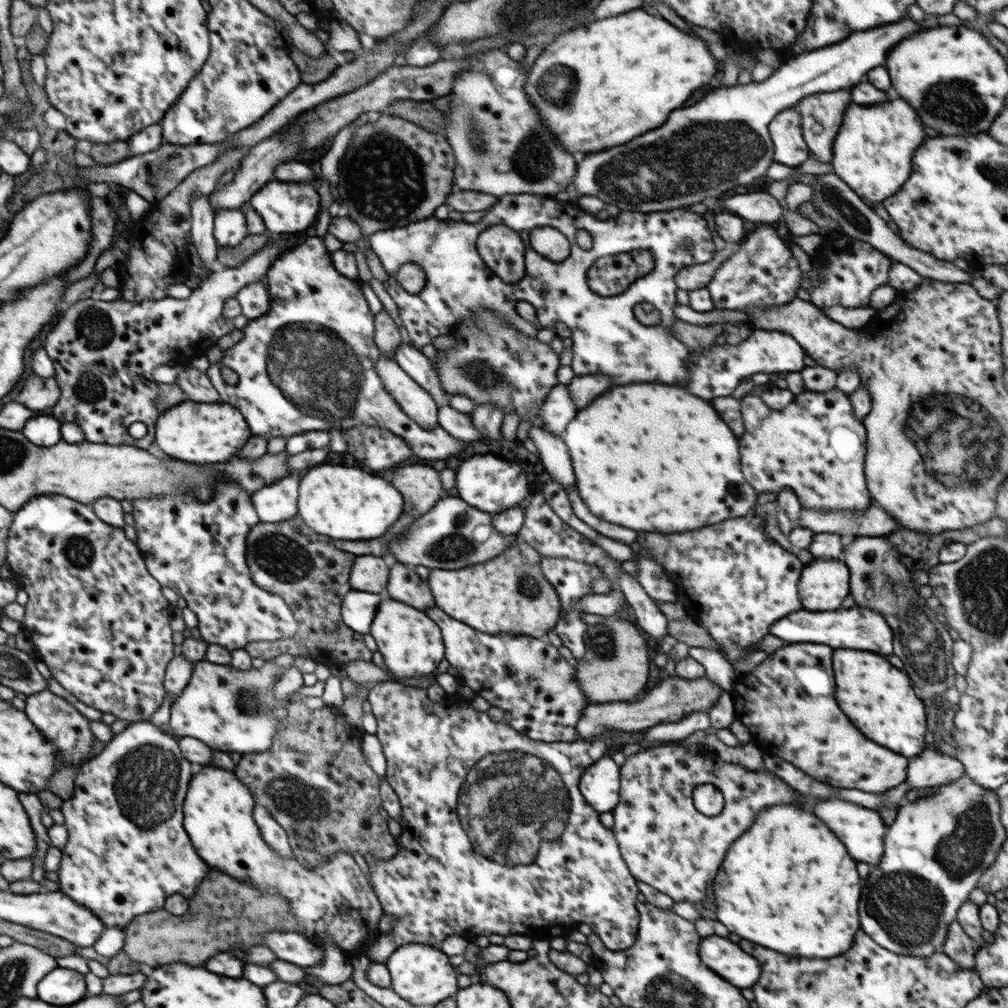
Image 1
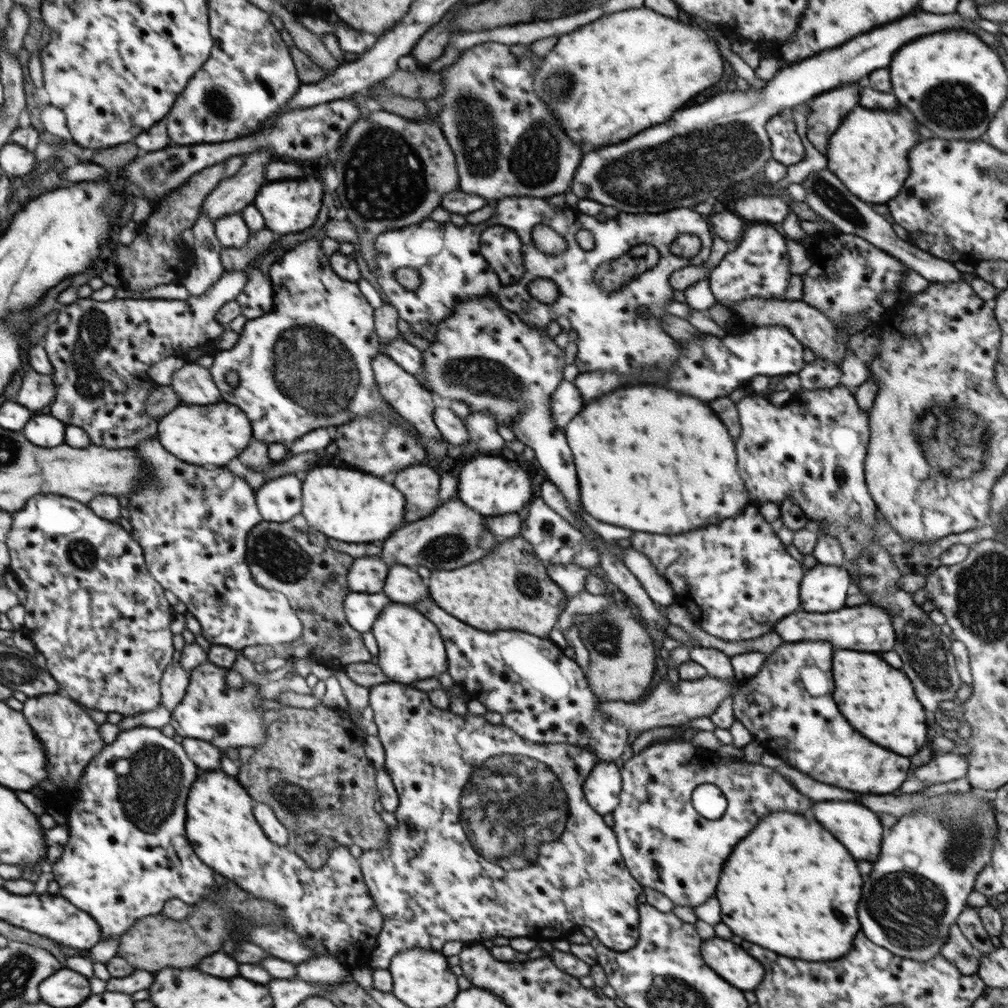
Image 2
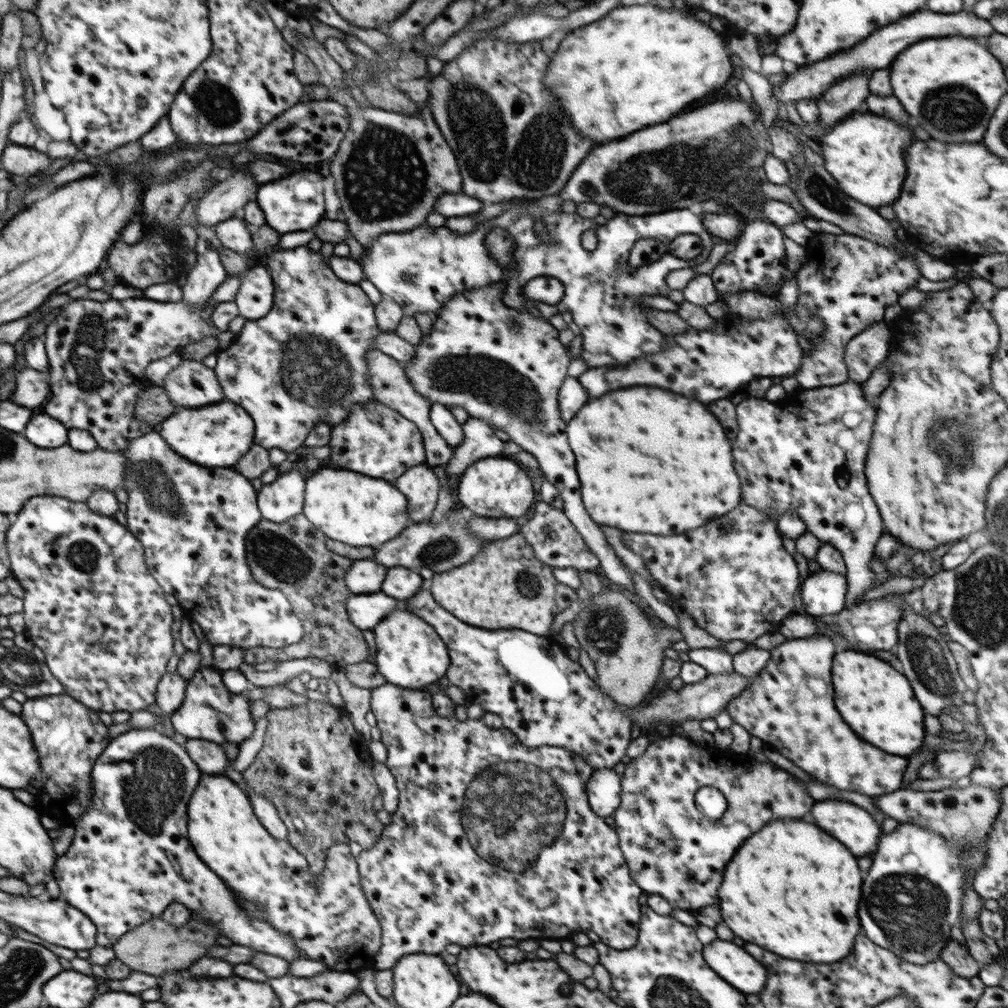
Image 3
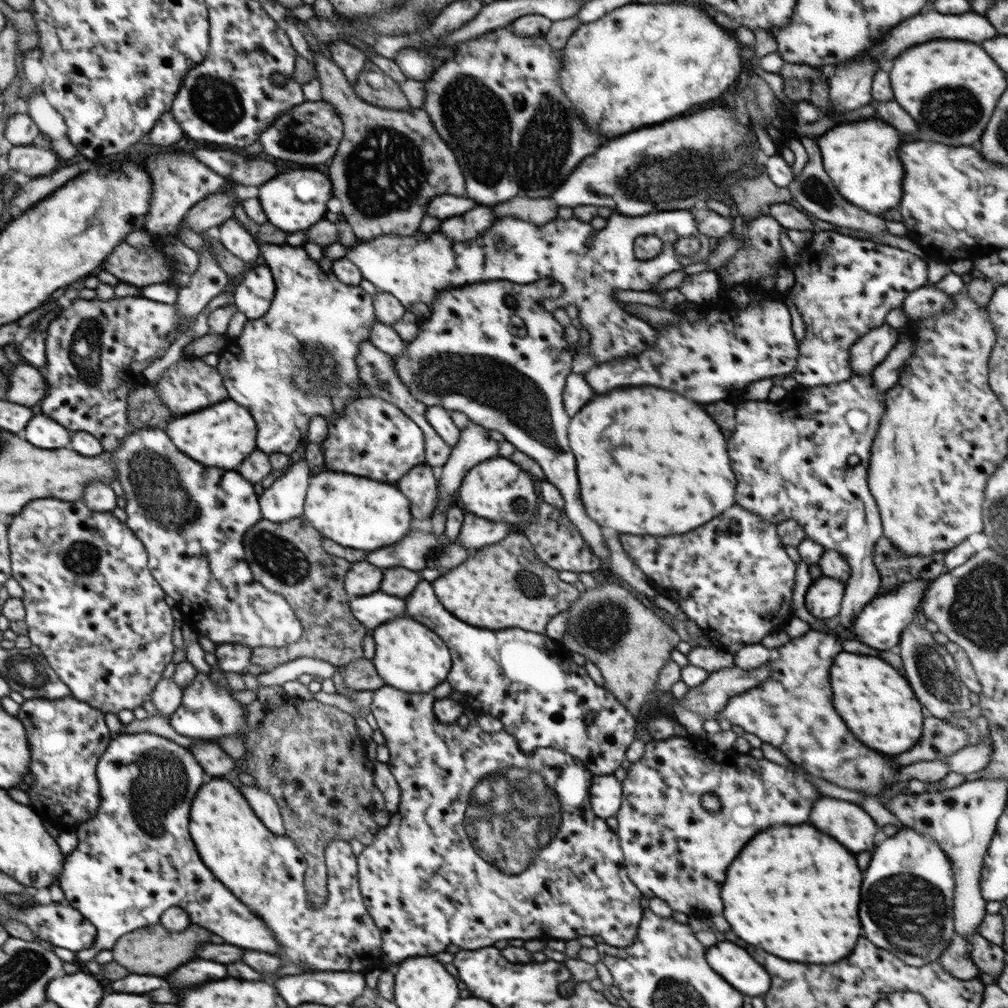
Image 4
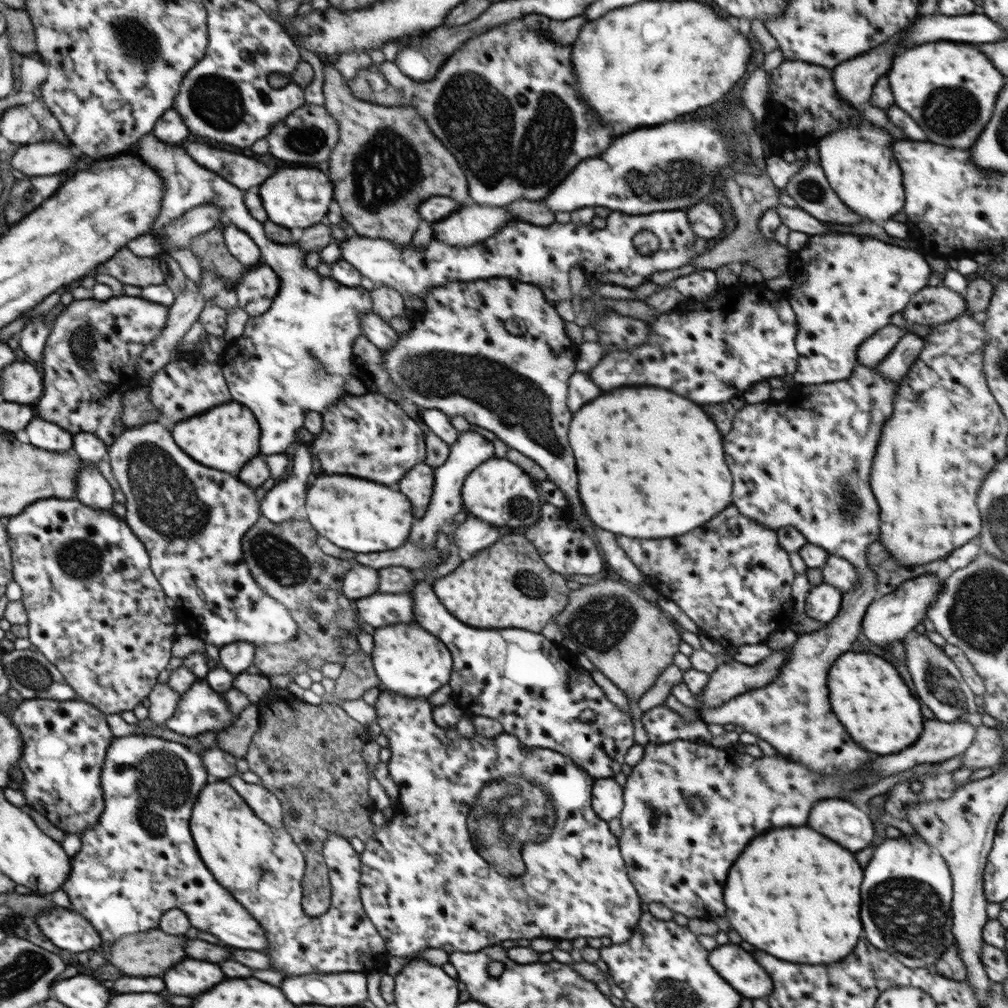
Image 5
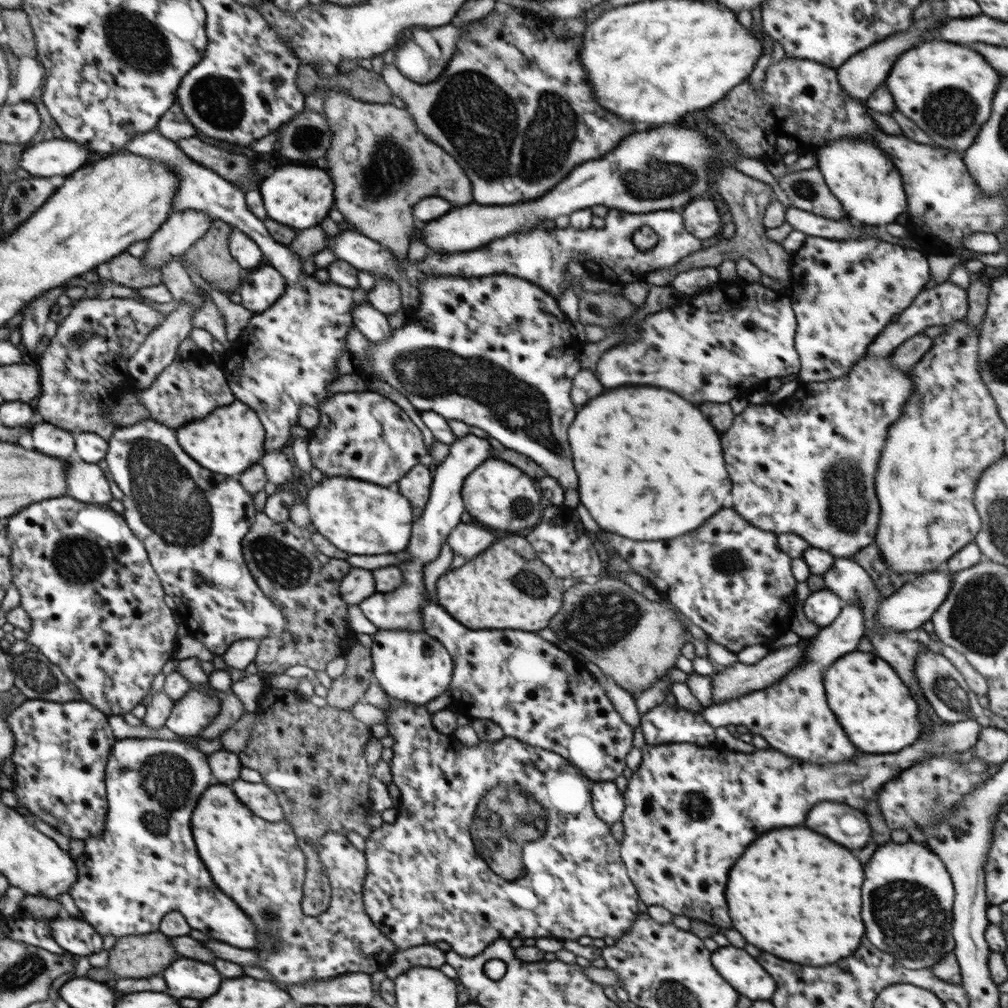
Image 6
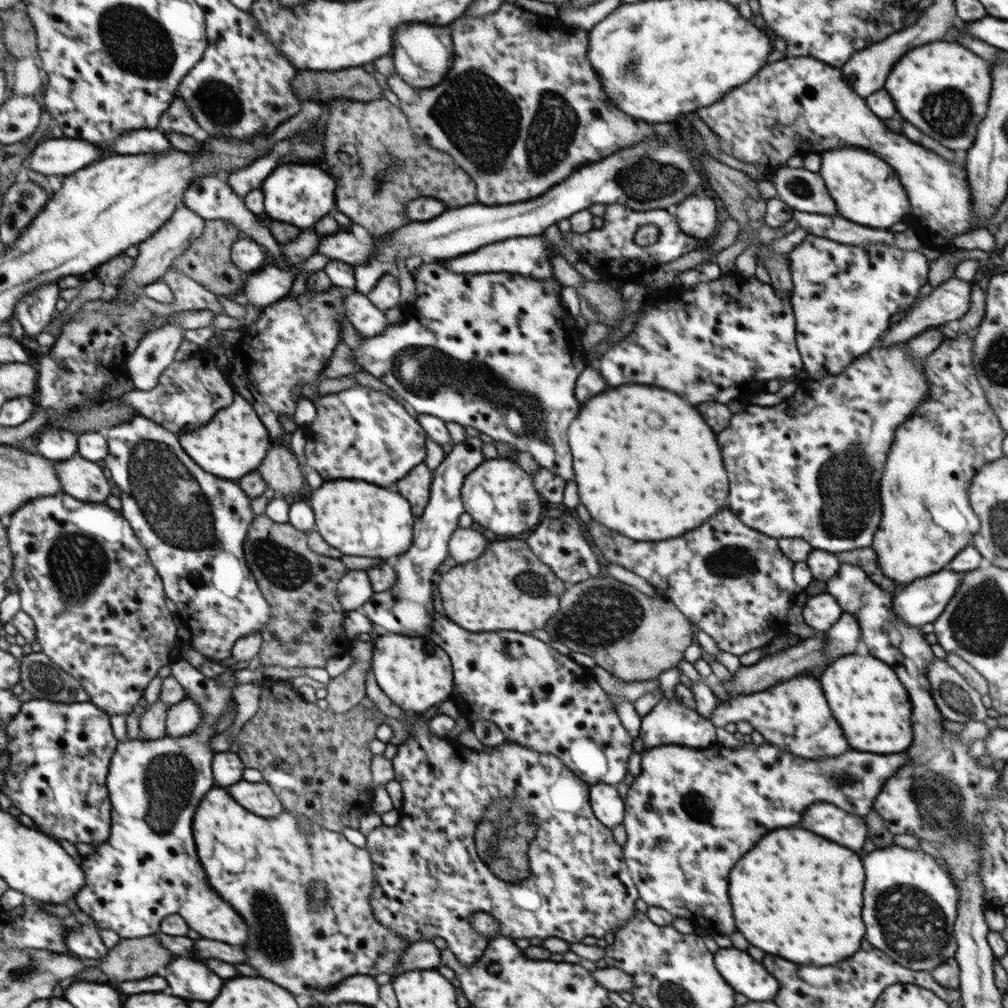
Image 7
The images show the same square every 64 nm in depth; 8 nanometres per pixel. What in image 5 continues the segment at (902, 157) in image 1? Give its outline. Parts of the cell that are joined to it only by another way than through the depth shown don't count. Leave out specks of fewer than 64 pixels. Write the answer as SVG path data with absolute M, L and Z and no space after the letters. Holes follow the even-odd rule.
M862 126L860 130L841 128L816 142L829 185L846 207L872 223L883 224L904 207L903 174L890 150L890 142L892 136L876 126Z

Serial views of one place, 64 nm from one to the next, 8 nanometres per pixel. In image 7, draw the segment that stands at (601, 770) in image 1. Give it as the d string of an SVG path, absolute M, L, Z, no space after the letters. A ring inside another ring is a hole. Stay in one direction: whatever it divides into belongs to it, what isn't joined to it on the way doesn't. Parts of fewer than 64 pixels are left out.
M598 783L589 788L590 804L594 817L612 830L622 824L625 802L616 785Z

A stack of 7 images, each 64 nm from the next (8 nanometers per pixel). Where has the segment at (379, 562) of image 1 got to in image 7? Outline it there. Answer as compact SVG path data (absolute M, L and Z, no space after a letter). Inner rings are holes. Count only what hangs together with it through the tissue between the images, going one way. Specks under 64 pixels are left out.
M348 570L337 584L337 599L346 611L360 610L373 593L372 583L365 570Z

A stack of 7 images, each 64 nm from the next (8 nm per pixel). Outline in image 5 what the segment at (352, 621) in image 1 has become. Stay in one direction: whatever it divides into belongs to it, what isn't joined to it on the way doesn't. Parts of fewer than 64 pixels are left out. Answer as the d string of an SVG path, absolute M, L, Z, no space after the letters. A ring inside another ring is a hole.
M412 591L400 594L374 593L355 601L358 618L375 629L393 624L413 624Z

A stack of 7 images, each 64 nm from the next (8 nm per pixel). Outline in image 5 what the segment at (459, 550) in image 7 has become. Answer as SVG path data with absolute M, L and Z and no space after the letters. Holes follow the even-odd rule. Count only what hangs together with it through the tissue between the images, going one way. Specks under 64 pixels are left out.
M468 514L464 523L459 524L454 532L454 544L459 548L460 556L466 560L470 554L492 546L500 538L498 527Z

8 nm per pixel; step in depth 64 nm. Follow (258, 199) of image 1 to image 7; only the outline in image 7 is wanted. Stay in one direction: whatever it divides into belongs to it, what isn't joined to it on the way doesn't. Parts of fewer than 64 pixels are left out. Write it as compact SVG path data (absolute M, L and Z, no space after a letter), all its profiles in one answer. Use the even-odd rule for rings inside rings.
M288 164L276 168L264 182L262 182L262 192L264 192L264 207L266 216L274 218L274 221L288 222L298 228L310 228L314 226L322 216L326 216L334 204L334 180L328 176L324 170L314 168L314 166L298 166L298 164Z

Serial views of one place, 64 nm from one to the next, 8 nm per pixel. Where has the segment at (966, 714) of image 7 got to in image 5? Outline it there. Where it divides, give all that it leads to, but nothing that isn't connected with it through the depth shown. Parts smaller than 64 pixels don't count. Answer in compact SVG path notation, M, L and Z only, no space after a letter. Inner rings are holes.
M914 630L908 633L908 636L904 637L902 641L905 642L905 662L910 670L916 694L930 708L938 721L954 723L963 714L977 712L975 695L962 678L959 668L949 656L945 655L942 647L934 645L926 635Z

